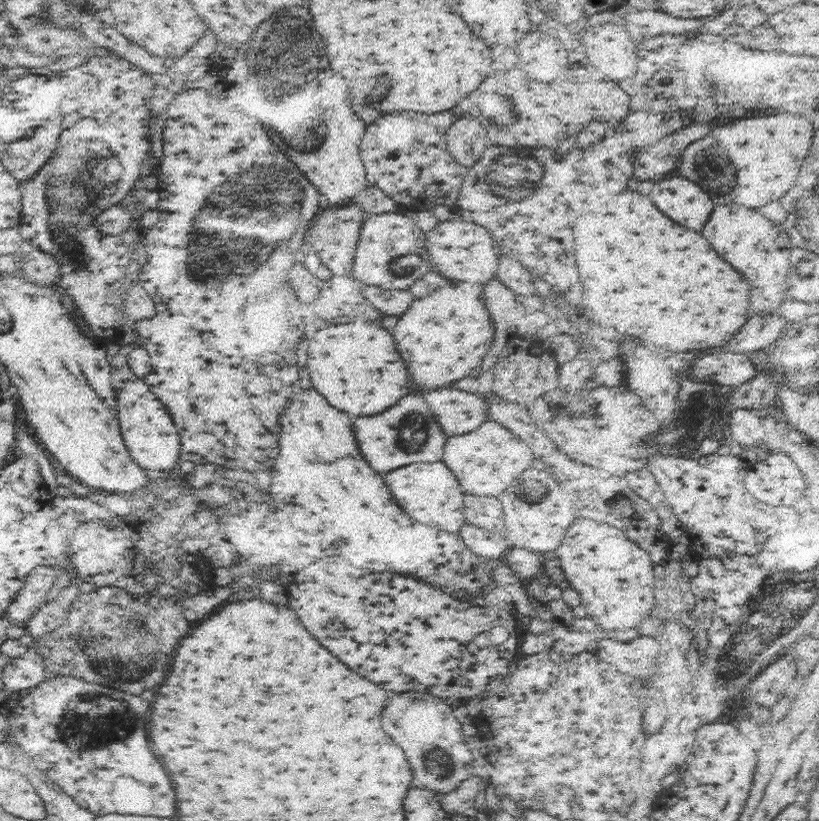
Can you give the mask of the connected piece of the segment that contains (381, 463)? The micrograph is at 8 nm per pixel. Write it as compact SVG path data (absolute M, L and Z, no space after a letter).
M420 396L402 400L398 408L390 410L384 416L358 418L354 422L354 434L360 444L362 456L378 472L388 472L394 468L410 466L414 462L438 462L444 456L446 434L438 426L438 421L432 418L432 413L428 410L424 398Z

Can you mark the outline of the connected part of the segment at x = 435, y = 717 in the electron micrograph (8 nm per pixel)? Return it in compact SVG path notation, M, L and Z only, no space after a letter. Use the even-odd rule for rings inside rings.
M422 692L392 694L382 710L382 726L386 734L404 748L408 760L414 766L416 778L438 790L442 796L447 798L472 775L471 771L464 770L466 762L472 758L468 752L473 751L468 750L468 742L473 740L469 714L462 712L462 708L452 708L442 697L426 692L424 696ZM418 720L422 722L412 724Z

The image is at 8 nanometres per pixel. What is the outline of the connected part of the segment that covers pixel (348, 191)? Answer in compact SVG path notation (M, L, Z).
M352 134L346 138L328 138L324 146L320 146L316 152L300 154L296 150L288 150L290 160L306 174L306 178L316 186L318 192L323 194L325 202L328 200L328 208L350 203L359 191L367 186L367 170L363 160L360 160L360 140L362 134Z

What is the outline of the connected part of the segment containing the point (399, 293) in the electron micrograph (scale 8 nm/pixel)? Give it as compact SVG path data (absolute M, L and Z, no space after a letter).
M364 285L362 294L374 311L380 310L388 316L402 316L416 300L410 292L414 290Z

